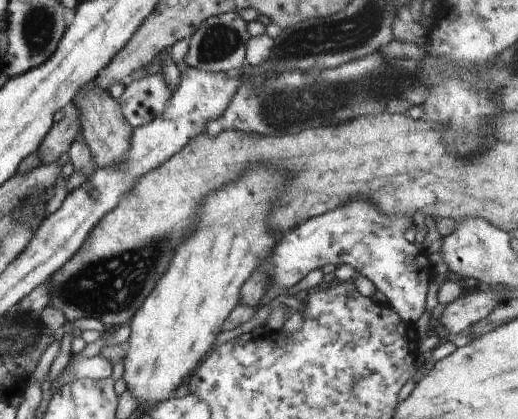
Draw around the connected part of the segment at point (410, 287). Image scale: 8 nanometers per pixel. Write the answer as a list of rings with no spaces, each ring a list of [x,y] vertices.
[[[349,201],[343,207],[308,219],[303,225],[286,233],[271,249],[269,257],[261,263],[261,267],[267,271],[271,286],[275,284],[280,288],[289,289],[299,284],[300,280],[311,271],[321,269],[329,263],[337,267],[351,265],[358,276],[366,277],[373,282],[373,285],[387,298],[387,304],[401,316],[403,321],[415,323],[426,310],[426,297],[433,268],[427,254],[405,238],[405,231],[412,225],[414,224],[411,217],[405,215],[389,217],[385,213],[379,213],[379,209],[367,201]]]

